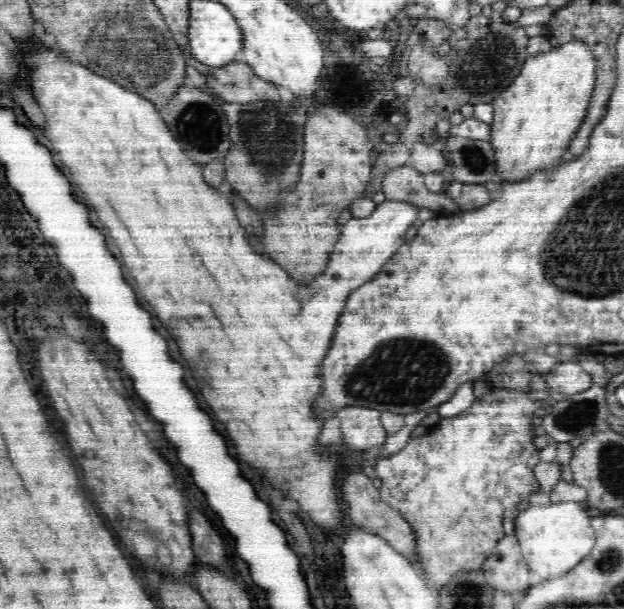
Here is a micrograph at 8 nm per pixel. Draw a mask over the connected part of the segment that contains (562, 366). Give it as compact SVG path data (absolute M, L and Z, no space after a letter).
M560 361L543 375L547 386L554 392L572 395L586 391L591 385L591 377L581 366L581 362Z

